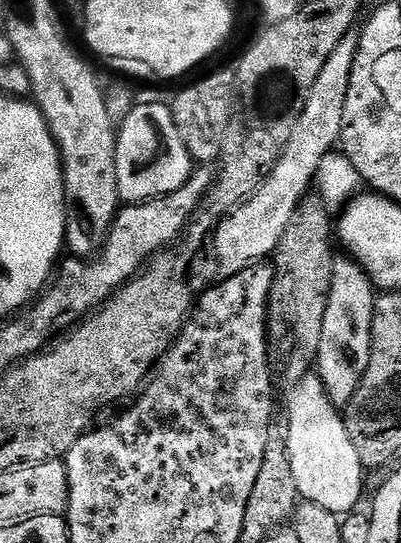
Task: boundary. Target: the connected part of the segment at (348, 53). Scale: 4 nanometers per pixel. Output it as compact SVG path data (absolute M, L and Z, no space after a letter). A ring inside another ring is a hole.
M351 32L338 44L338 48L334 48L334 52L330 52L326 64L322 64L322 73L318 80L314 80L314 88L310 88L310 100L306 100L306 108L302 116L298 116L290 144L286 144L278 164L250 198L216 225L210 243L212 254L216 257L217 279L234 276L275 255L282 232L286 232L286 224L290 224L290 216L294 216L300 203L313 189L322 160L337 149L342 132L342 112L346 108L346 92L350 92L350 72L359 43L359 37Z

